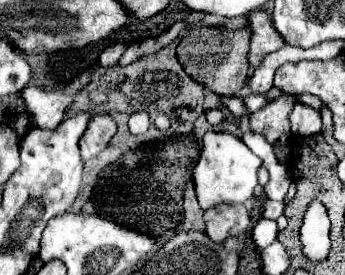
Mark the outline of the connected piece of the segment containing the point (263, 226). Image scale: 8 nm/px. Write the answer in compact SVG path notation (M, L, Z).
M259 220L253 228L253 240L259 248L267 248L277 238L277 224L273 220Z

